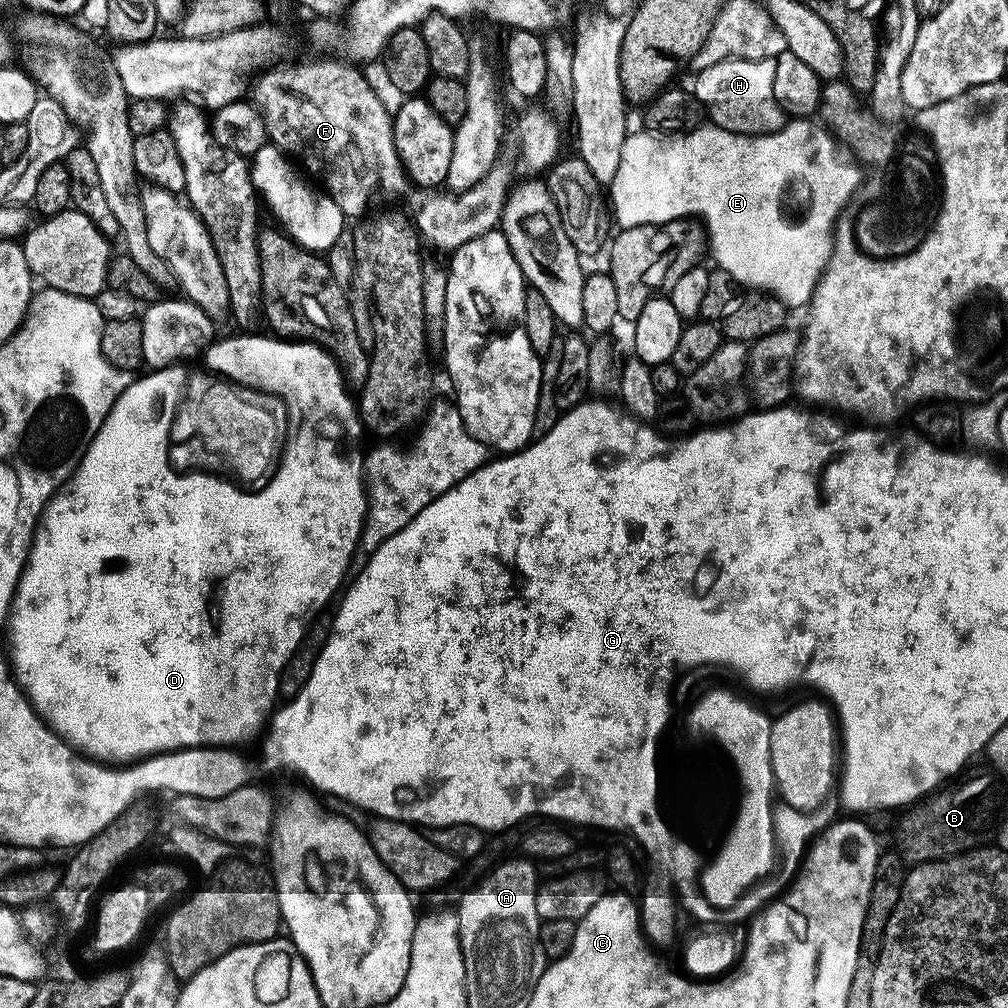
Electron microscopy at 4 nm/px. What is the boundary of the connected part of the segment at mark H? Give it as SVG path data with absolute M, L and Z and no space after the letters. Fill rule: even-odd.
M775 59L723 60L709 68L699 69L696 75L694 95L706 109L706 116L717 128L725 128L743 136L757 136L761 133L762 120L770 119L779 111L779 104L773 96Z

